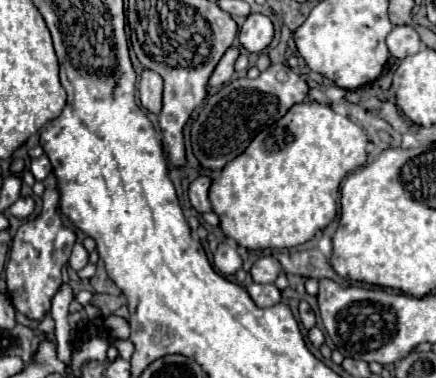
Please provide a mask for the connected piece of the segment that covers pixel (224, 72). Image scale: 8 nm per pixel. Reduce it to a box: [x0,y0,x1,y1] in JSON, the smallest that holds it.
[208,46,240,86]

